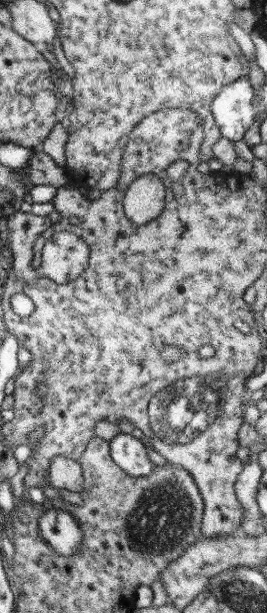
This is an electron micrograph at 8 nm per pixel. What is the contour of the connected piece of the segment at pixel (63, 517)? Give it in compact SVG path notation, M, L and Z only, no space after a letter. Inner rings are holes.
M58 507L43 509L36 525L36 537L47 541L59 556L74 554L82 543L82 532L77 519Z

